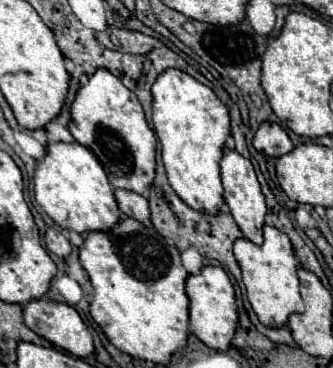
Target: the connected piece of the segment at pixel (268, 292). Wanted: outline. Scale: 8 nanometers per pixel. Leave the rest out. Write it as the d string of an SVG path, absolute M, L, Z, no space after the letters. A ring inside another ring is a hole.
M264 226L264 244L256 246L246 238L238 238L234 242L234 256L242 270L242 282L246 286L246 294L252 310L258 320L270 328L282 328L288 322L288 316L294 312L304 312L304 302L298 292L298 276L296 276L296 258L292 256L292 244L284 232L274 226Z

